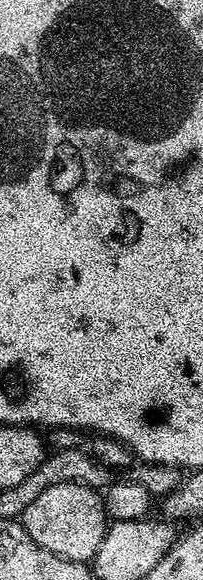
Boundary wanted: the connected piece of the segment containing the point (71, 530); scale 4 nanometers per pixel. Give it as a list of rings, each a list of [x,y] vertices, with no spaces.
[[[54,484],[54,488],[46,488],[46,492],[42,492],[30,504],[30,508],[24,510],[22,525],[25,532],[34,540],[34,544],[46,548],[46,552],[54,552],[54,556],[88,564],[96,557],[104,539],[106,529],[104,500],[89,486]]]

